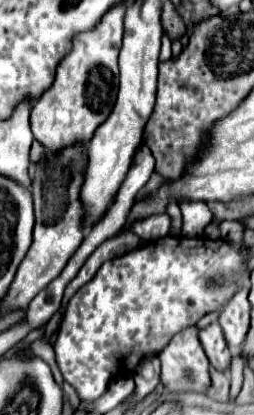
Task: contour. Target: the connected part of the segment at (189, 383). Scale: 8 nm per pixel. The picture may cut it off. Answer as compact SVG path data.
M194 327L180 331L158 355L162 363L162 385L176 391L204 393L210 387L208 357Z

